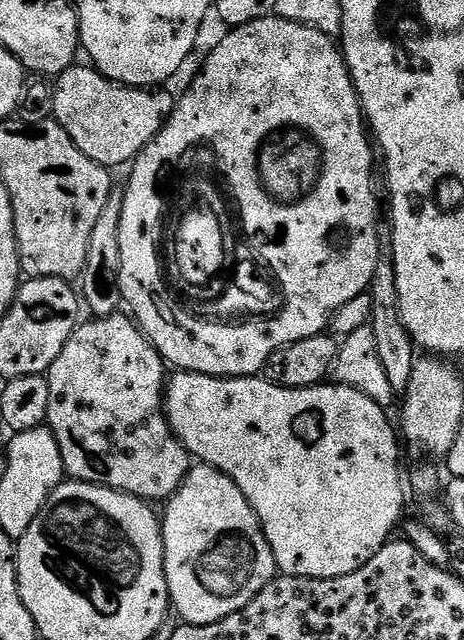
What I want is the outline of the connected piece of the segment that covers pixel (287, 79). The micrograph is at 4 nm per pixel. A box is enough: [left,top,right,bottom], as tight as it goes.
[117,16,379,378]

